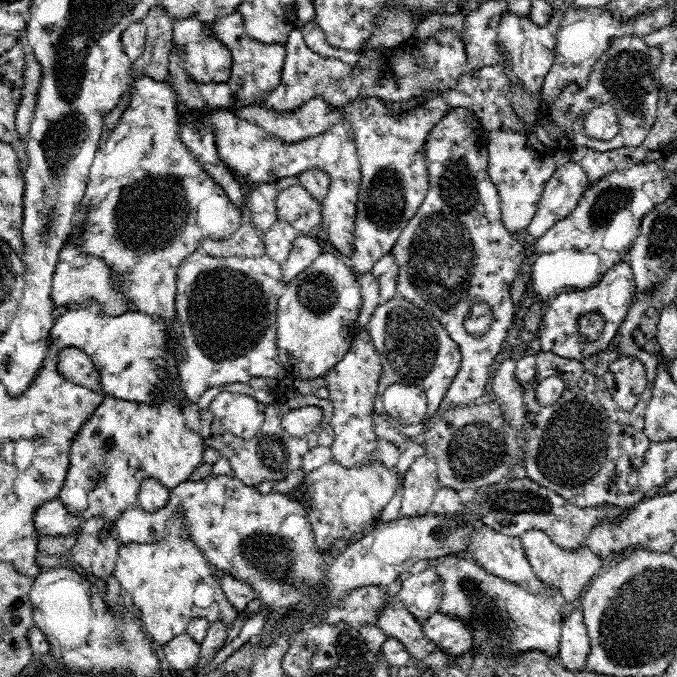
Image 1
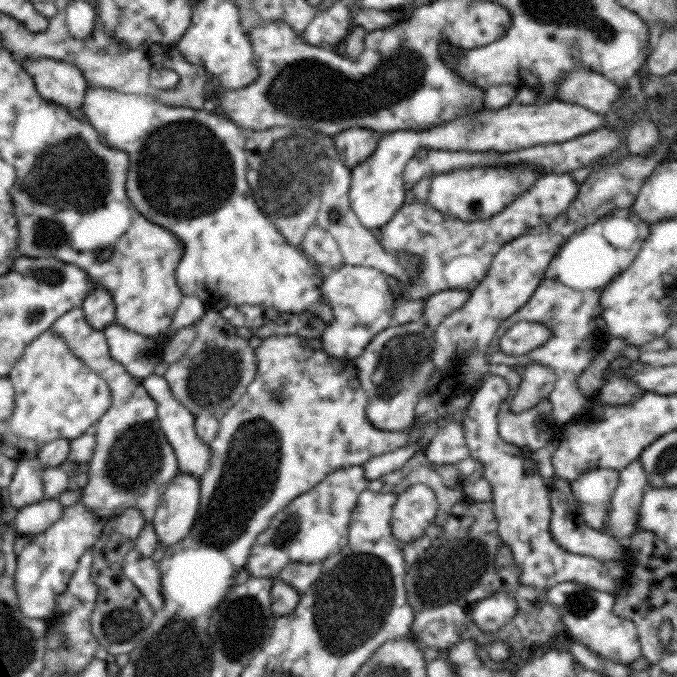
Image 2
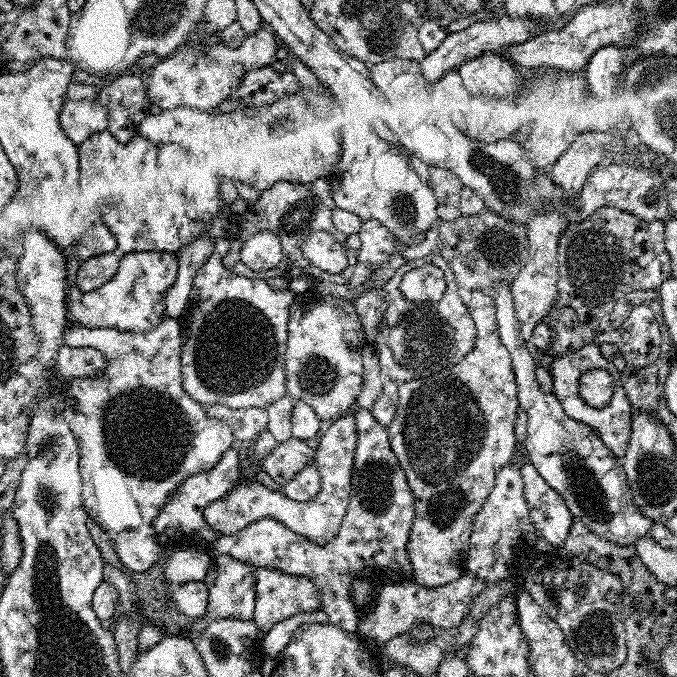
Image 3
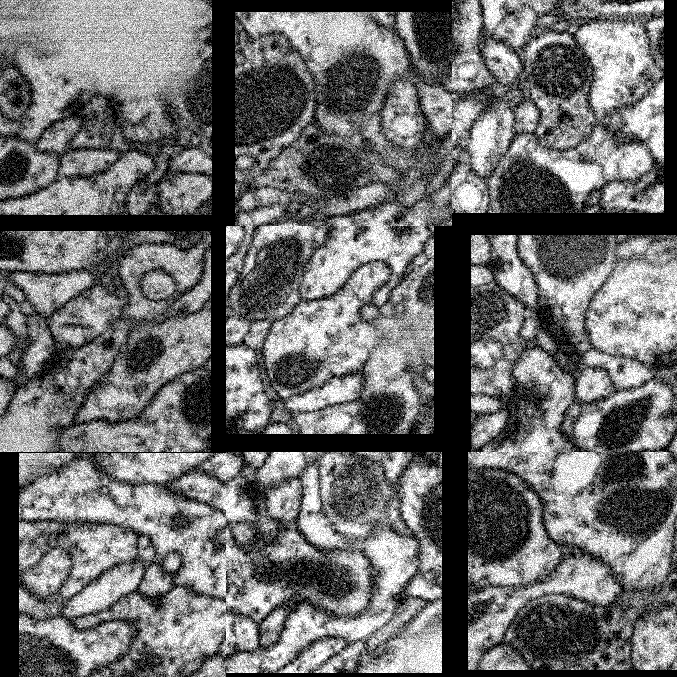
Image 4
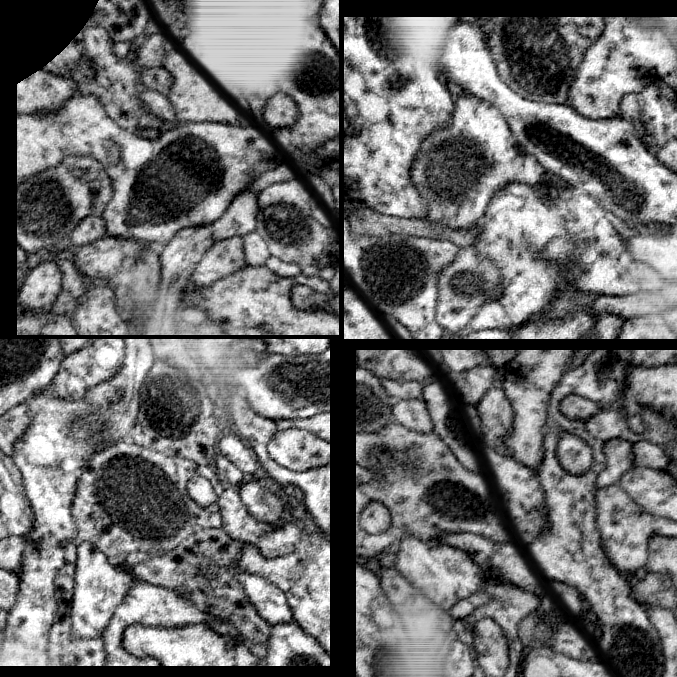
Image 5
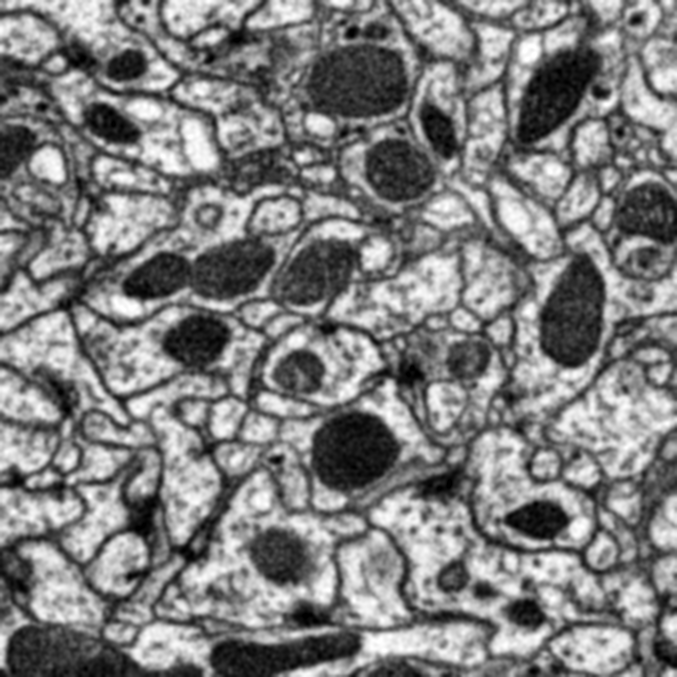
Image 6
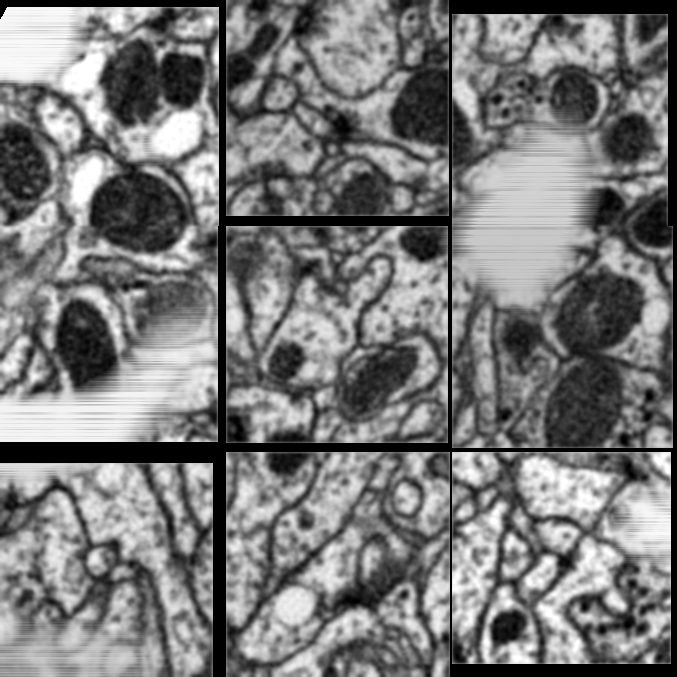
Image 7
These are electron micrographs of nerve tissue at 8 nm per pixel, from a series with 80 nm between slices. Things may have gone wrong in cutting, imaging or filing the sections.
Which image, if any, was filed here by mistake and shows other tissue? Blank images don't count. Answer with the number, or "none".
none

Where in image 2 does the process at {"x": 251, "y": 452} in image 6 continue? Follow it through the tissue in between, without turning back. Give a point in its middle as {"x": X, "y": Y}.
{"x": 355, "y": 144}

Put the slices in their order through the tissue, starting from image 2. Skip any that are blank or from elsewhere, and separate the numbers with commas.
2, 7, 4, 5, 6, 1, 3

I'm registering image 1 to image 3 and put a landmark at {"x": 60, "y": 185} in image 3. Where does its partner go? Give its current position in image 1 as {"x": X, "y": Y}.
{"x": 48, "y": 457}

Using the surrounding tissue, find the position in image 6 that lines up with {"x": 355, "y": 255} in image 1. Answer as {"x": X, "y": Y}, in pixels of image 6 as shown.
{"x": 253, "y": 350}

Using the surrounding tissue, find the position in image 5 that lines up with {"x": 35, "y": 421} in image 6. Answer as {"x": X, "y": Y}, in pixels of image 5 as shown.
{"x": 617, "y": 507}

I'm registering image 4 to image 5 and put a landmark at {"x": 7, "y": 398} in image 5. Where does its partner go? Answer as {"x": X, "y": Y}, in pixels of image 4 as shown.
{"x": 403, "y": 23}

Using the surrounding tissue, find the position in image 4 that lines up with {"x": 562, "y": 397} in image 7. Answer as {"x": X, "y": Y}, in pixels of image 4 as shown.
{"x": 270, "y": 126}

